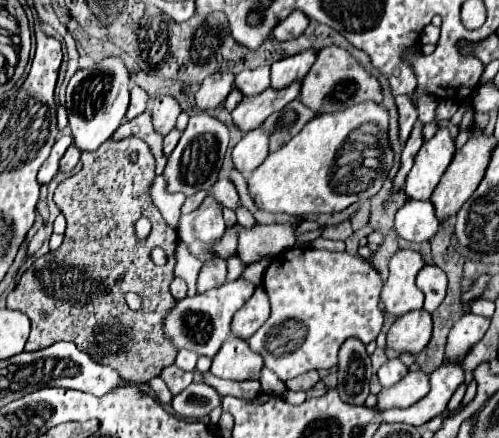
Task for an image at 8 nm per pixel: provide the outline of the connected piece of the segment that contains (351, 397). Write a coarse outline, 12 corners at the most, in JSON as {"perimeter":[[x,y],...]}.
{"perimeter":[[348,339],[340,349],[340,399],[364,405],[370,395],[370,355]]}

